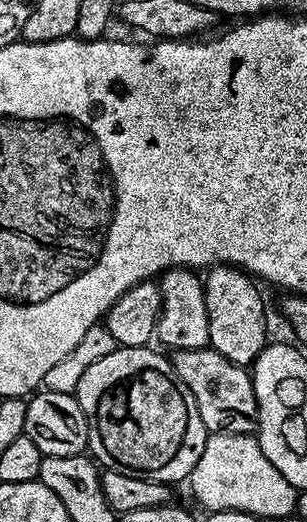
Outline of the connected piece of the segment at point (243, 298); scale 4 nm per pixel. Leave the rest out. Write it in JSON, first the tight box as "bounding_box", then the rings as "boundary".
{"bounding_box":[204,266,268,365],"boundary":[[[233,266],[211,267],[204,276],[208,306],[209,347],[214,348],[234,364],[253,365],[256,357],[268,343],[266,304],[262,301],[262,292],[257,286],[259,287],[247,273]]]}

